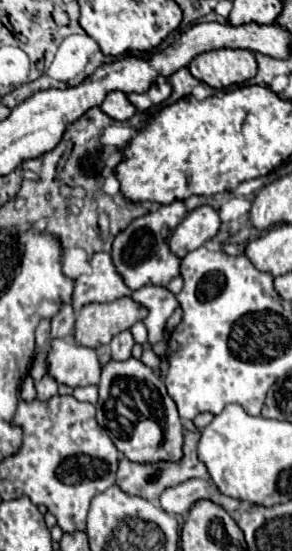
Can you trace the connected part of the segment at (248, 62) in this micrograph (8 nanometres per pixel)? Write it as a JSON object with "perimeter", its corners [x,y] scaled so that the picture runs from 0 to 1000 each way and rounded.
{"perimeter":[[[723,91],[654,109],[654,134],[723,160],[784,160],[832,152],[880,134],[880,113],[860,91]]]}

